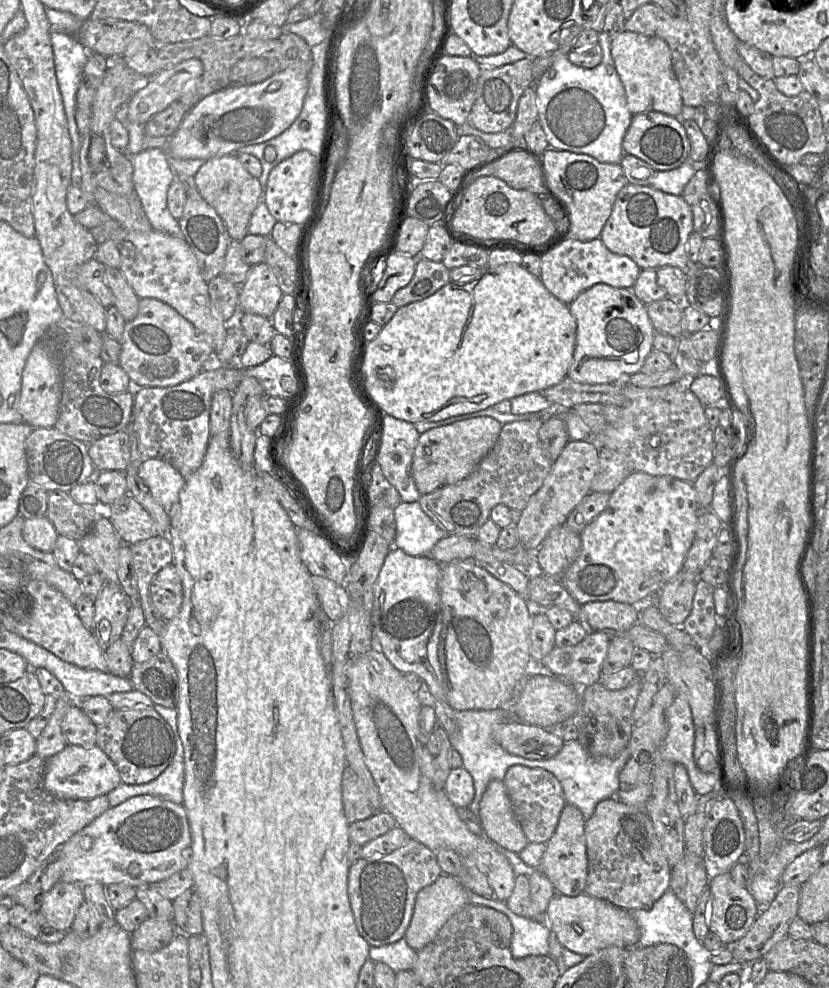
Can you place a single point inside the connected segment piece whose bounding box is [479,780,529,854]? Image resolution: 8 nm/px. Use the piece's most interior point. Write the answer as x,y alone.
499,823

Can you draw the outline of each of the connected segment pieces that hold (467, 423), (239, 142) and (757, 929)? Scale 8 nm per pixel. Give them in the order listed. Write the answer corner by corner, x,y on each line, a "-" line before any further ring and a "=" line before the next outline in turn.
490,416
457,421
420,434
412,459
412,476
421,495
468,477
495,445
502,424
=
285,69
254,84
229,85
206,96
186,113
178,130
168,139
167,154
170,158
204,160
223,155
237,156
240,148
268,141
288,129
299,116
307,91
308,73
295,69
=
801,885
781,886
773,902
767,910
760,912
749,931
731,947
735,962
755,962
779,941
789,936
789,927
798,916

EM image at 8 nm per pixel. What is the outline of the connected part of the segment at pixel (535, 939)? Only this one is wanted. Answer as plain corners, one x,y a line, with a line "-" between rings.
468,891
470,904
492,908
507,916
512,925
511,953
513,958
524,958
531,955
549,954
549,929
542,921
528,919
512,912
506,902
500,901
495,897
479,896

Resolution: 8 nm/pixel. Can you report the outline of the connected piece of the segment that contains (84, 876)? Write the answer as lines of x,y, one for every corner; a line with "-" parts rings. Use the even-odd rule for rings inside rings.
139,795
110,807
62,844
60,850
65,867
60,881
84,885
99,882
104,886
125,883
134,888
142,884
163,881
188,867
191,858
192,838
186,810
182,804
152,795

